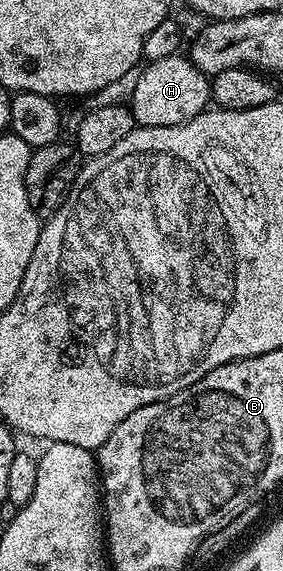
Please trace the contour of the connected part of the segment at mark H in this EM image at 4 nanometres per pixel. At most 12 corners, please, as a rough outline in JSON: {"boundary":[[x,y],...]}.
{"boundary":[[189,56],[149,62],[129,99],[139,126],[206,112],[210,82]]}

